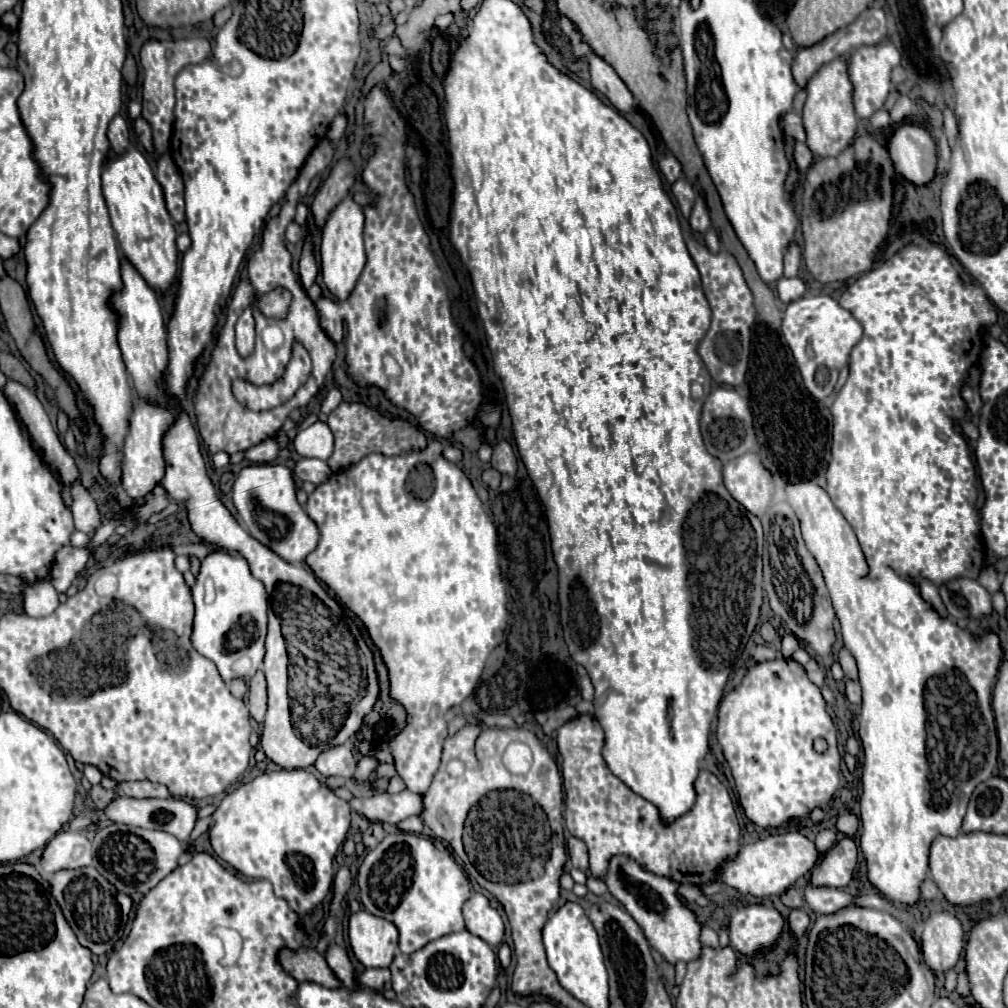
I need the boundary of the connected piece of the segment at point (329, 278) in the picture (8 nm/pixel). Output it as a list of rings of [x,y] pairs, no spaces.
[[[347,196],[345,200],[341,200],[337,204],[337,208],[331,212],[331,216],[327,218],[327,222],[323,226],[321,250],[319,250],[321,252],[321,276],[323,276],[323,282],[329,288],[329,292],[335,294],[339,302],[345,302],[349,298],[349,294],[353,292],[357,278],[365,266],[363,224],[365,224],[363,208],[359,204],[355,204],[355,200],[351,196]]]

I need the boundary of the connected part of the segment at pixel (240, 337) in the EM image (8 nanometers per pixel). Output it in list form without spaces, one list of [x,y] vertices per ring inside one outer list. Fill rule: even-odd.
[[[243,310],[235,324],[235,336],[237,336],[237,352],[241,356],[249,356],[255,346],[255,318],[253,310]]]

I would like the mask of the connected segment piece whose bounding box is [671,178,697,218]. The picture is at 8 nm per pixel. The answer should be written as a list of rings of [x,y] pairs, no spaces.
[[[679,178],[679,180],[671,186],[671,190],[673,190],[673,196],[675,196],[677,204],[679,204],[681,214],[683,214],[685,218],[689,218],[691,208],[693,208],[693,202],[695,202],[695,196],[697,196],[695,190],[693,190],[693,186],[691,186],[687,180]]]

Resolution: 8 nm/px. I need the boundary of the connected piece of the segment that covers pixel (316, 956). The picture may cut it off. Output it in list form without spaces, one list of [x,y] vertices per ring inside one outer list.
[[[301,948],[295,954],[281,950],[279,962],[297,982],[319,982],[321,986],[343,986],[343,982],[333,974],[323,954],[311,948]]]

